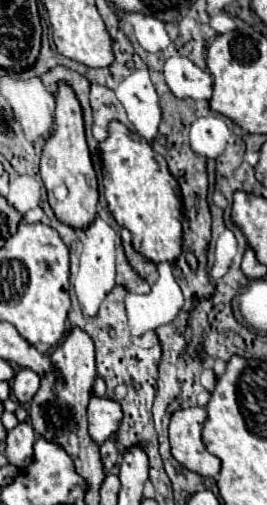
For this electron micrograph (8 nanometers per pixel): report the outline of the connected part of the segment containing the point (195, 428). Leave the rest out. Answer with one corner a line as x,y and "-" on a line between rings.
204,406
174,412
170,420
170,448
172,456
188,470
200,476
216,476
220,472
220,460
202,442
204,418
208,418

